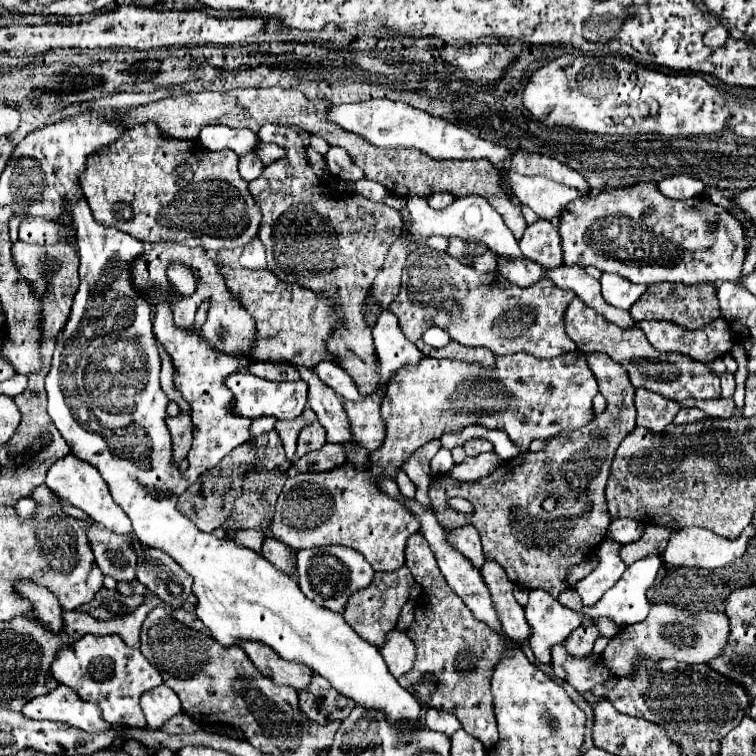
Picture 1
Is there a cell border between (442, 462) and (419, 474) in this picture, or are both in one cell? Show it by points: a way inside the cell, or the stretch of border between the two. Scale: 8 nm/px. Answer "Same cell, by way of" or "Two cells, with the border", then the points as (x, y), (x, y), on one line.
Two cells, with the border (435, 476), (435, 474), (433, 474), (431, 470), (430, 462), (436, 455), (436, 453), (441, 449), (441, 447)

